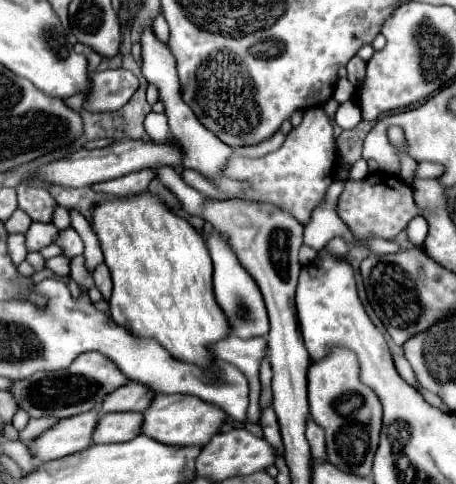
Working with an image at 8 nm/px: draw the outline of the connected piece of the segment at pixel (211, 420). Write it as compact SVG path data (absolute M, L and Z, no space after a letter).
M157 393L147 411L143 411L143 425L141 433L157 439L163 445L173 447L203 447L209 443L209 439L219 431L219 425L223 423L225 413L211 405L201 401L193 395L163 395Z

